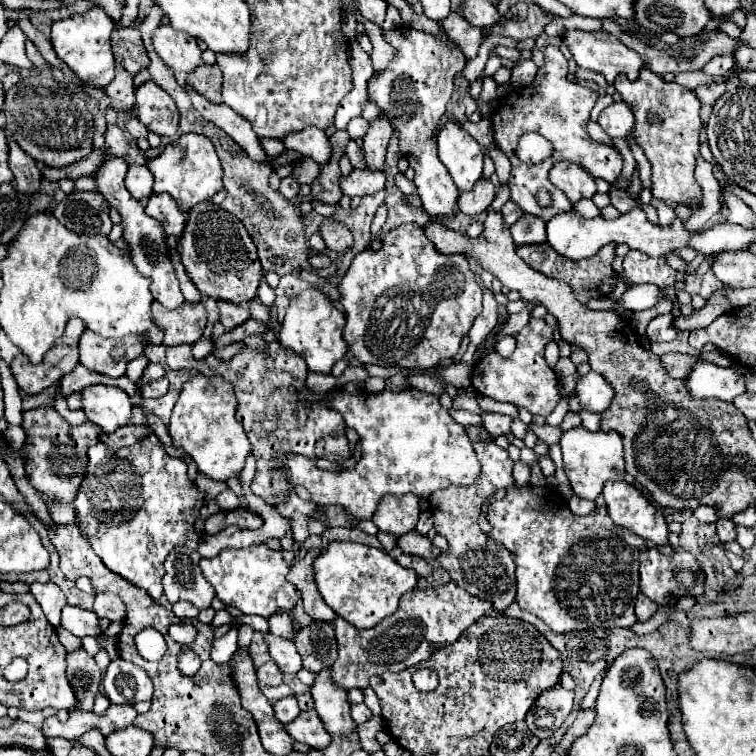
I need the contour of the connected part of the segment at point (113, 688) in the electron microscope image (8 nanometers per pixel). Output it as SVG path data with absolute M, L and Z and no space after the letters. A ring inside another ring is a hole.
M121 658L113 660L105 672L103 688L111 704L137 704L151 700L153 682L149 674Z

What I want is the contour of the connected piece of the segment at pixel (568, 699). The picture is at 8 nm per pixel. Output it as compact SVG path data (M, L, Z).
M553 686L533 702L525 718L525 724L537 738L545 740L563 724L571 708L573 708L573 692L561 686Z

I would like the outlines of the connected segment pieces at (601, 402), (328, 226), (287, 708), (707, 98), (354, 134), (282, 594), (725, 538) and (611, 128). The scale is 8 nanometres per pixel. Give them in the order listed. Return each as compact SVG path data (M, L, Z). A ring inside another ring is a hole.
M589 372L589 374L577 378L575 396L577 396L583 410L601 414L605 408L609 408L611 398L613 398L613 390L601 374Z
M325 218L321 222L319 234L325 240L327 248L337 252L337 254L343 254L345 250L349 250L353 246L353 234L349 232L349 228L333 218Z
M287 696L283 700L279 700L277 704L273 704L275 708L275 716L283 722L283 724L289 724L293 722L297 716L299 716L299 706L297 706L297 698L295 696Z
M713 82L713 84L707 84L707 86L701 86L701 88L697 88L695 90L695 94L699 96L699 100L703 102L703 104L715 104L717 102L717 98L723 94L727 90L727 84L725 82Z
M363 116L353 118L353 120L349 122L349 126L347 126L347 132L349 132L349 136L351 136L353 140L363 138L363 136L367 134L367 130L369 130L369 122L367 122Z
M267 544L221 550L215 558L203 558L199 566L203 576L215 588L215 596L229 606L239 608L243 614L259 614L267 618L279 608L293 610L299 598L295 586L287 580L289 566L285 564L281 552L271 550Z
M719 518L719 520L715 522L715 526L717 526L717 536L719 536L721 542L731 542L731 540L735 540L735 524L733 524L733 520L729 520L729 518Z
M613 102L611 106L607 106L599 120L601 128L609 134L609 136L617 136L617 138L625 138L631 128L633 128L633 112L629 110L629 106L625 102Z

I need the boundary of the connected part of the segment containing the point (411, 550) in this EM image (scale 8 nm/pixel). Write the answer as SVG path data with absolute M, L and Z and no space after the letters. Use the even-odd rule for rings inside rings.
M409 532L397 538L397 546L403 554L415 555L421 558L435 558L435 548L427 536L421 536L419 532Z

